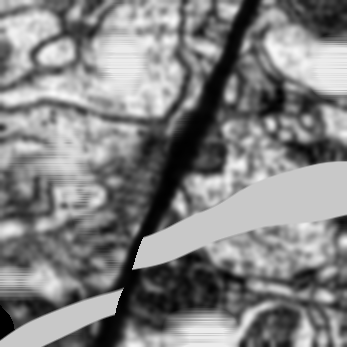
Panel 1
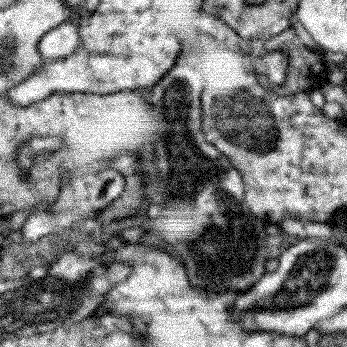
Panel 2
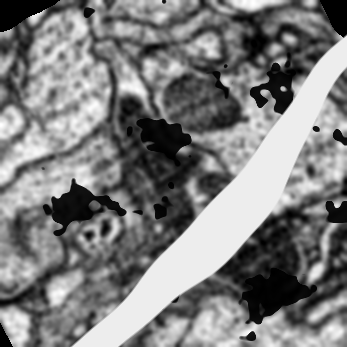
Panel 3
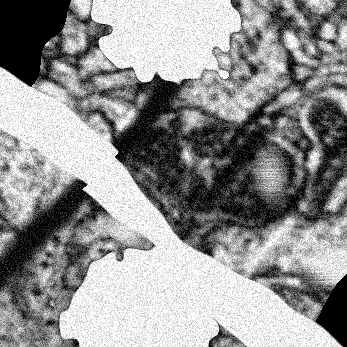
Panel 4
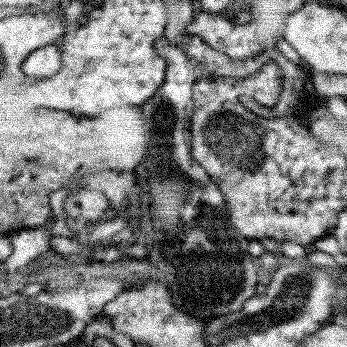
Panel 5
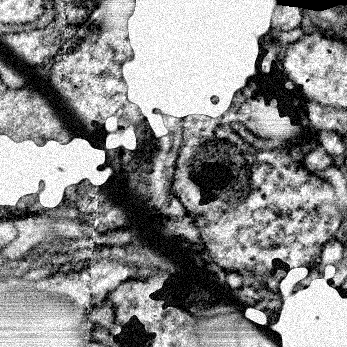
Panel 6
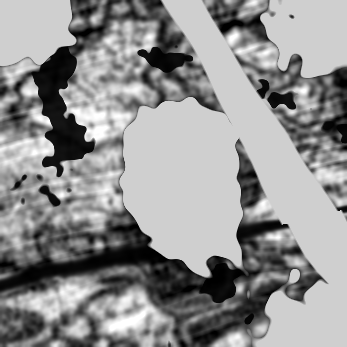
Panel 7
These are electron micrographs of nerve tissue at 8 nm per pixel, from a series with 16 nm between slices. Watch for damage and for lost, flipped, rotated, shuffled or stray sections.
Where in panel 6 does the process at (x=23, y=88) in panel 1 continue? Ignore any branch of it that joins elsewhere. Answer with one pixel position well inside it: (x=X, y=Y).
(x=98, y=91)

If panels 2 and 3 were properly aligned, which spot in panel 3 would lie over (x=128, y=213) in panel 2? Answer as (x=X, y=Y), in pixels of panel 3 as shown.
(x=135, y=241)

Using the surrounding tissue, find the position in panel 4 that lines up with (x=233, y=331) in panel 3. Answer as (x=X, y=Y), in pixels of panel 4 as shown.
(x=249, y=250)

